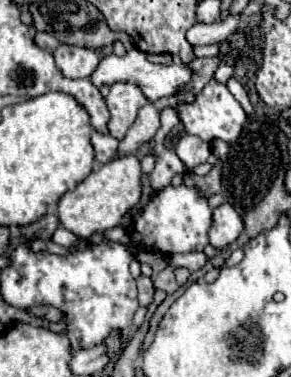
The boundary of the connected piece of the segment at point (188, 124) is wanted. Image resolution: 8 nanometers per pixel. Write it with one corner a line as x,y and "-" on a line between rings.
212,78
194,98
194,102
186,102
186,104
178,104
178,114
182,120
182,130
170,138
170,146
176,146
178,138
184,134
192,134
202,138
204,142
212,142
216,138
234,144
238,134
242,132
242,126
246,122
246,112
242,110
242,106
238,104
238,100
230,94
230,90
226,88
226,84
218,82
216,78

